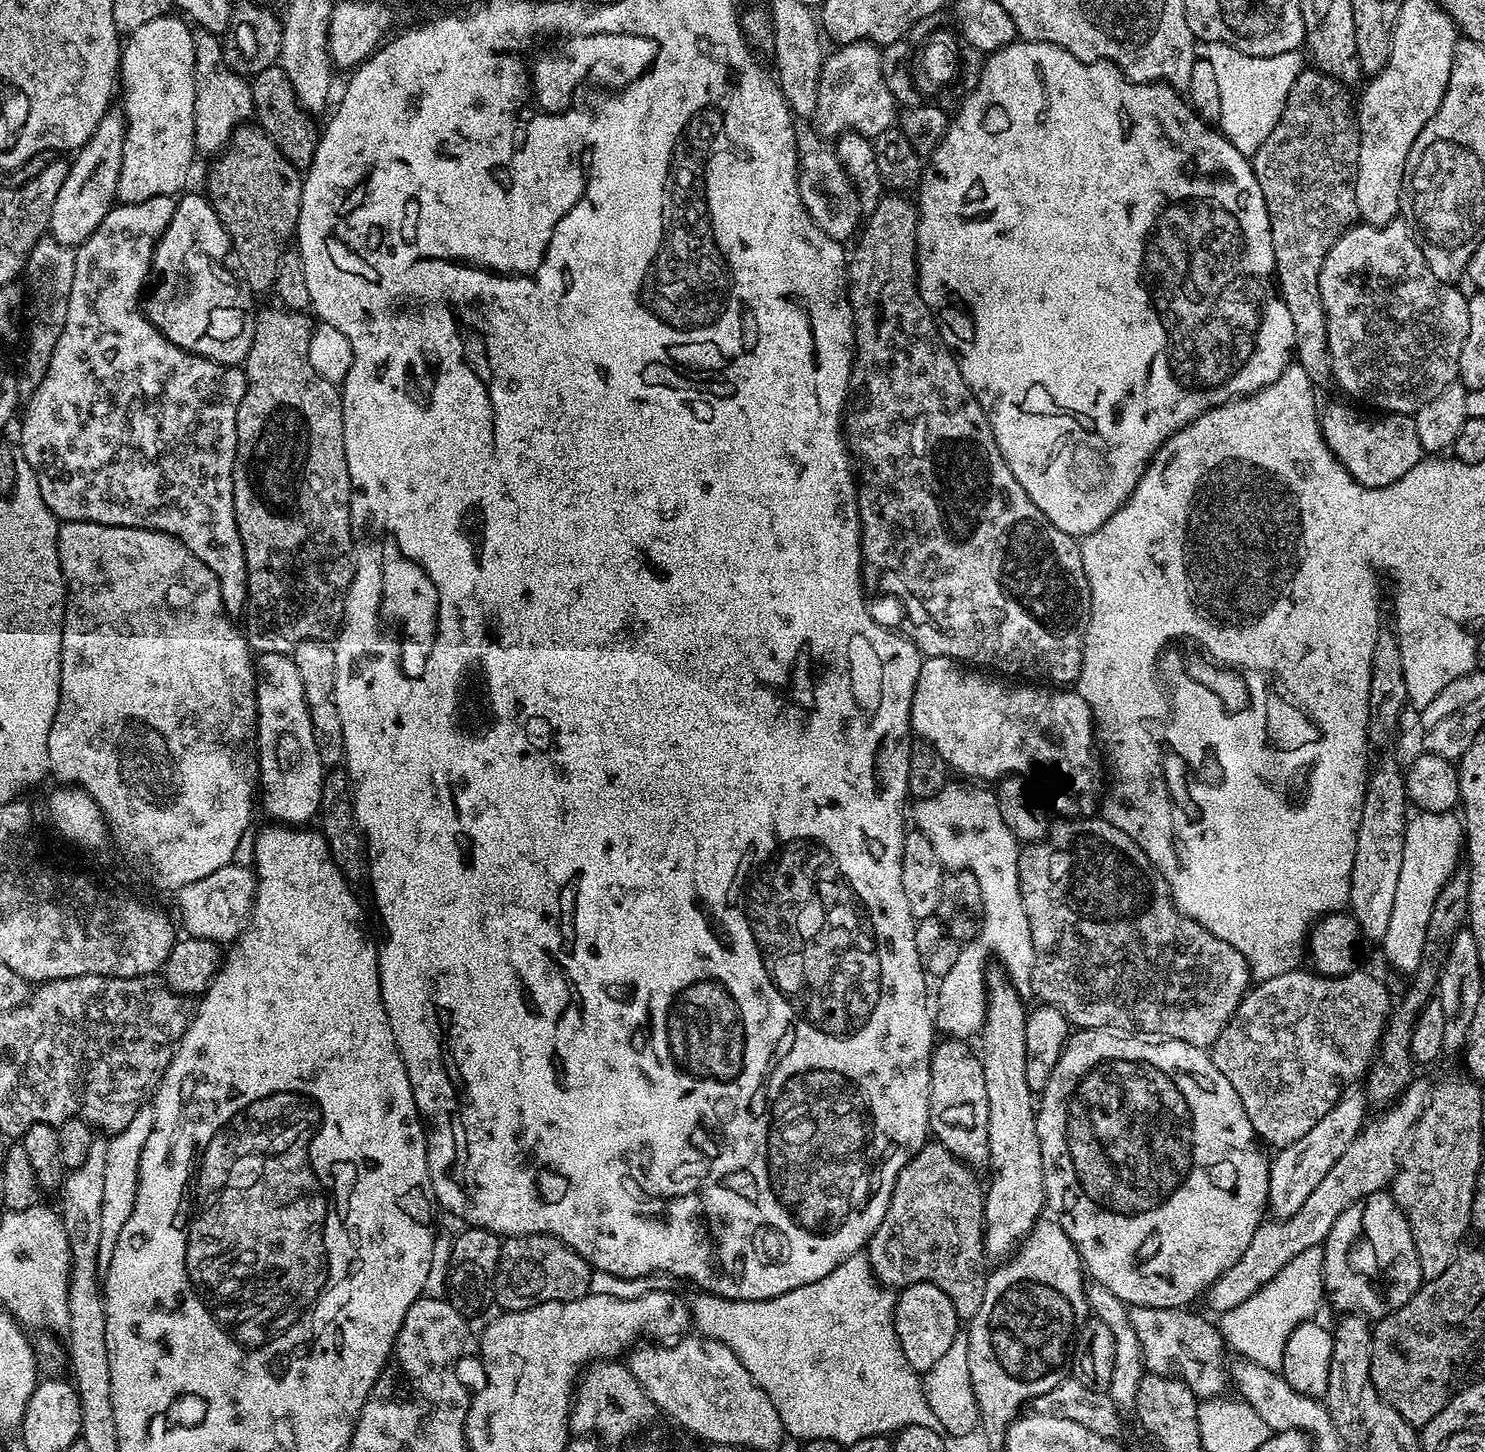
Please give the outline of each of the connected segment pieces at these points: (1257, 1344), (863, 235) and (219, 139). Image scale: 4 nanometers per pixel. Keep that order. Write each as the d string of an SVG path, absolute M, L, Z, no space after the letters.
M1310 1246L1302 1254L1290 1258L1266 1286L1262 1286L1246 1302L1234 1306L1234 1310L1219 1317L1218 1327L1224 1333L1225 1341L1241 1348L1247 1359L1258 1362L1273 1370L1283 1369L1284 1351L1290 1334L1299 1324L1307 1324L1326 1300L1324 1290L1324 1250L1321 1246Z
M885 194L880 197L878 206L874 206L874 210L867 213L866 223L863 225L862 231L855 241L855 244L857 243L856 249L854 249L853 252L851 249L850 259L848 261L848 298L852 301L852 319L856 325L856 342L854 345L854 359L852 361L850 403L847 405L846 415L842 421L842 431L851 459L858 469L858 491L856 493L856 501L858 502L858 510L860 511L860 550L863 563L865 565L876 564L877 586L880 587L886 595L893 596L894 599L900 600L901 606L904 607L905 614L908 615L909 622L916 627L914 643L925 657L948 656L952 660L959 660L960 663L965 666L975 666L980 670L991 670L993 673L1003 674L1005 677L1012 676L1008 678L1023 678L1028 682L1043 682L1048 686L1075 685L1078 674L1082 670L1084 631L1088 625L1088 618L1092 614L1090 586L1086 578L1086 570L1082 566L1082 554L1080 553L1077 537L1066 534L1062 530L1058 530L1058 526L1054 526L1054 522L1050 522L1050 518L1046 518L1046 514L1042 514L1042 510L1038 510L1038 506L1034 506L1034 502L1030 502L1026 490L1022 490L1018 478L1014 478L1010 466L1006 466L1006 462L998 450L998 442L990 430L990 422L986 418L982 406L976 401L976 393L970 390L970 386L966 386L966 382L962 378L962 370L956 361L956 356L942 338L940 327L936 325L936 319L933 318L932 311L926 306L926 302L921 298L920 285L916 283L916 222L918 219L918 208L913 201L911 204L908 199L909 197L904 194Z
M203 30L195 33L194 42L194 138L197 153L215 157L227 148L236 129L253 119L252 85L224 57L221 37Z

